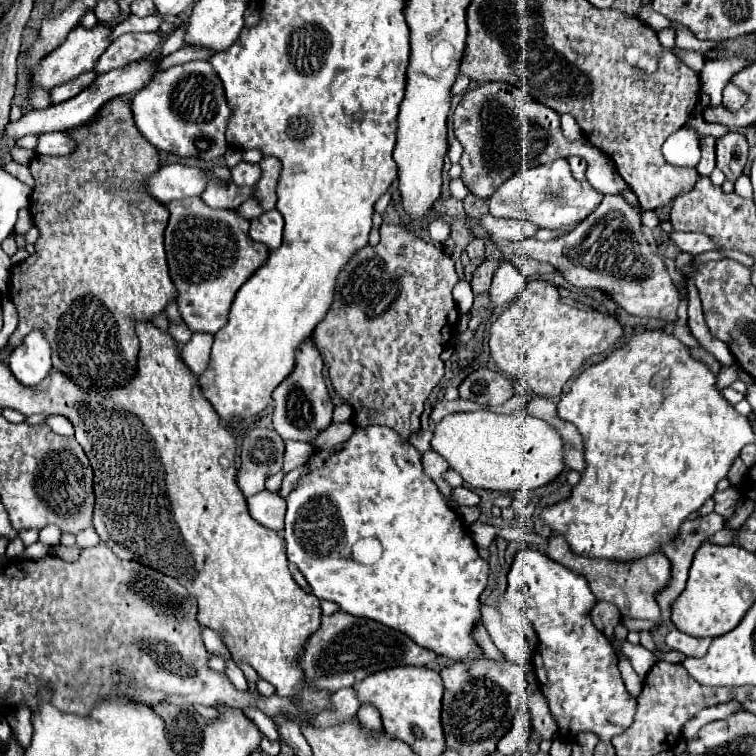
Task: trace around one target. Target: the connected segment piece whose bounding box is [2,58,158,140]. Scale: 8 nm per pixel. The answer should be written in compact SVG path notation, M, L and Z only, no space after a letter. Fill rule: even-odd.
M158 58L156 60L138 60L134 64L126 64L122 68L116 68L116 70L110 70L106 74L100 74L88 88L84 88L78 96L62 102L62 104L56 104L56 106L50 106L50 108L44 108L44 110L30 110L26 112L18 122L10 122L6 128L4 128L4 134L2 138L24 138L28 134L44 134L44 132L66 132L74 126L80 126L80 124L86 124L88 120L94 118L94 114L100 110L100 106L104 102L108 102L110 98L116 98L116 96L122 96L122 94L130 94L130 92L136 92L140 88L144 88L150 78L156 74L158 70Z

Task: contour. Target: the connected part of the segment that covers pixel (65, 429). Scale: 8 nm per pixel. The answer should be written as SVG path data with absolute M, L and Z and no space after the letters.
M48 416L48 418L44 420L44 424L50 426L50 430L52 430L52 432L58 432L58 434L66 434L66 436L72 436L72 434L74 434L72 424L70 424L64 416Z

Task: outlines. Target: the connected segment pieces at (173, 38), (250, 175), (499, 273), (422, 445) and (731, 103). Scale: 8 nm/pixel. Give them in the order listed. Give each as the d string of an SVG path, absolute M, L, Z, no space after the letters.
M186 22L180 24L180 26L168 36L168 40L164 42L164 46L160 48L160 54L162 54L162 56L168 56L168 54L172 54L172 52L176 52L178 48L184 46L184 30L186 30Z
M240 162L230 172L232 172L232 180L238 186L254 186L258 182L258 178L260 178L260 166L258 164Z
M502 262L494 272L492 286L488 292L490 310L510 306L512 300L520 296L522 288L524 288L524 274L512 262Z
M418 430L414 436L410 436L410 444L416 446L418 452L430 450L430 440L432 440L432 432L430 430Z
M728 84L728 86L724 88L724 100L722 100L722 106L724 106L726 110L730 110L730 112L736 112L738 108L744 106L746 98L748 98L748 96L746 96L740 88L736 88L734 84Z

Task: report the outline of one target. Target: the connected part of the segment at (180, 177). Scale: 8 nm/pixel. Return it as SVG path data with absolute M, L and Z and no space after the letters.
M186 164L162 166L156 174L146 180L146 190L160 202L184 200L200 196L210 182L210 170Z

